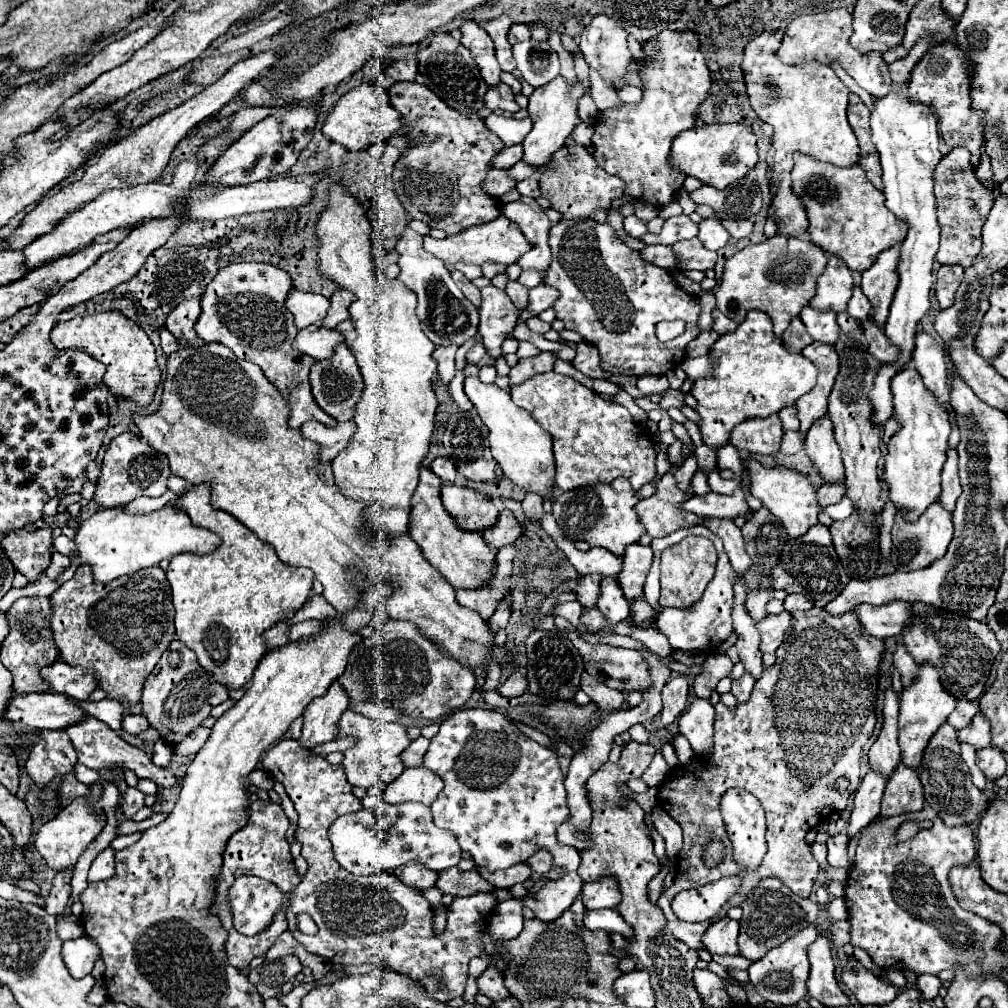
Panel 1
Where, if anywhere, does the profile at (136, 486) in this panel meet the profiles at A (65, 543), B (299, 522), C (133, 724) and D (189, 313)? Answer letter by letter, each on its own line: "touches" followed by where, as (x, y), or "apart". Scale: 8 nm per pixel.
A: apart
B: touches (156, 451)
C: apart
D: apart

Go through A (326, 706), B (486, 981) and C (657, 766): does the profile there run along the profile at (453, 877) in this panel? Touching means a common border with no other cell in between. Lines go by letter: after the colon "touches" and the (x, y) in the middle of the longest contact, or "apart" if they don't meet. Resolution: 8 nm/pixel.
A: apart
B: apart
C: apart

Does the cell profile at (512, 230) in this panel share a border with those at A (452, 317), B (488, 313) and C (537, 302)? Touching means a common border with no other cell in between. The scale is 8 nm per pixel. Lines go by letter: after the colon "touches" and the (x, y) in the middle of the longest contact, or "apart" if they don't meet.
A: touches (433, 254)
B: apart
C: apart

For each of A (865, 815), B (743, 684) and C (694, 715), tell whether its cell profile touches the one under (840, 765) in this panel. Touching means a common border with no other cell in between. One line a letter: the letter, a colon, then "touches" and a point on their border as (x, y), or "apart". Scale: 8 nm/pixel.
A: touches (857, 788)
B: touches (750, 693)
C: touches (712, 735)

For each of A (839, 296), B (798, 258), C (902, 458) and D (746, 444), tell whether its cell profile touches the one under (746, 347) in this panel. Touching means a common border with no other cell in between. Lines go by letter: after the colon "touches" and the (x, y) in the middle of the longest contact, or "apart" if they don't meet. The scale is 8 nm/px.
A: apart
B: touches (767, 315)
C: apart
D: touches (746, 419)

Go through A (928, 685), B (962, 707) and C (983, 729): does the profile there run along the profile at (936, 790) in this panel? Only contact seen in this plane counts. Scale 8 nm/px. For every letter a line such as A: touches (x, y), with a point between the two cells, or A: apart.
A: touches (928, 741)
B: touches (951, 725)
C: touches (957, 738)

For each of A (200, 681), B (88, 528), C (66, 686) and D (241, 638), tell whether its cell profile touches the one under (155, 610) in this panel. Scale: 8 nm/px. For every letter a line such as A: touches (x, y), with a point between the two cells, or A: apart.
A: touches (154, 667)
B: touches (116, 577)
C: touches (81, 669)
D: touches (172, 603)

